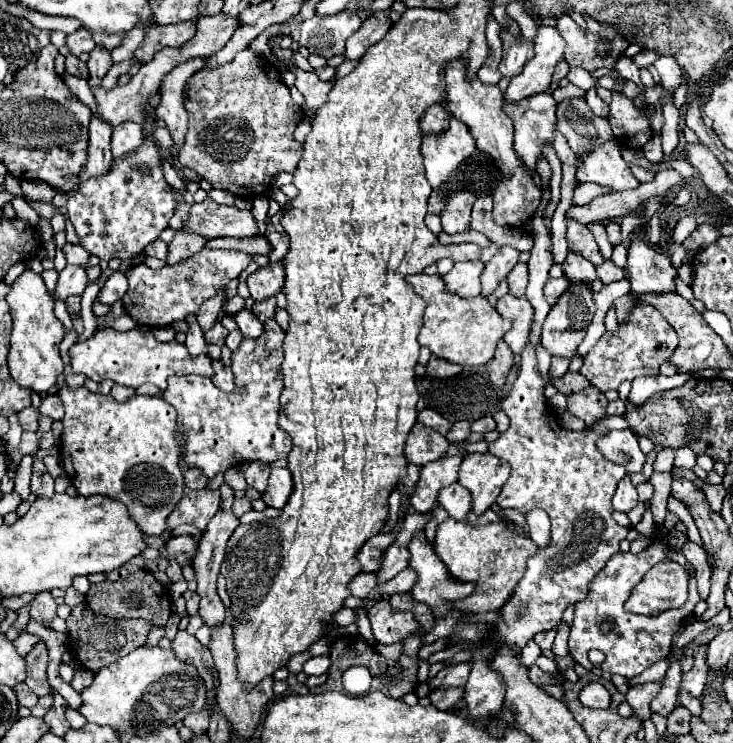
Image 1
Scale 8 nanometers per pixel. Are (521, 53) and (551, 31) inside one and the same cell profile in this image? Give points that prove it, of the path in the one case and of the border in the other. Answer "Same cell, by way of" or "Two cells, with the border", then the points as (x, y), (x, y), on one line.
Two cells, with the border (510, 79), (512, 76), (520, 74), (526, 62), (533, 58), (533, 41)

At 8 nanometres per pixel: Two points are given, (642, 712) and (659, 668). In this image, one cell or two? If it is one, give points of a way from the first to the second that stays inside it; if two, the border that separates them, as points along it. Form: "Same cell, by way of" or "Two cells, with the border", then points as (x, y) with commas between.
Two cells, with the border (631, 686), (635, 686), (636, 684), (647, 684), (654, 682), (661, 683)

